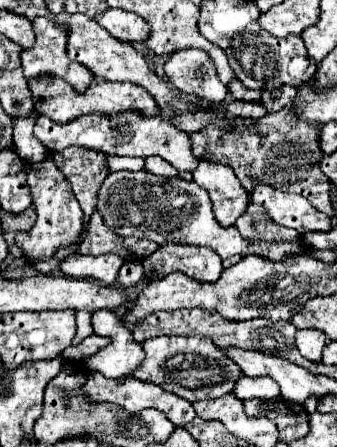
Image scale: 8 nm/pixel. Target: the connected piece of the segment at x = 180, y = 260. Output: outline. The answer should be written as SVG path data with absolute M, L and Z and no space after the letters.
M161 244L151 256L141 260L145 276L159 280L171 272L183 272L197 282L215 282L221 272L221 258L211 248L183 246L183 244Z

